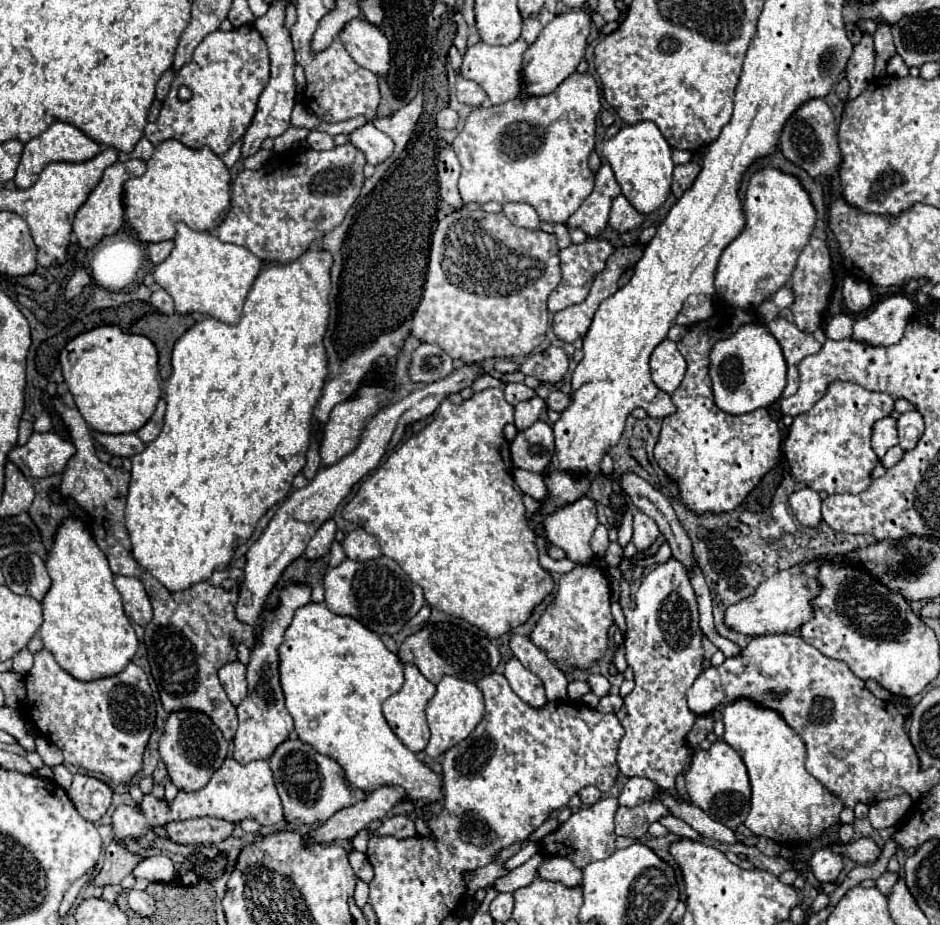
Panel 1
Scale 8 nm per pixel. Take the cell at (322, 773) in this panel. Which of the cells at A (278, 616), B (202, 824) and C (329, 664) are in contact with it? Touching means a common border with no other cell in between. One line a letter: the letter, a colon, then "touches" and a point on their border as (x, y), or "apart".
A: touches (277, 747)
B: apart
C: touches (335, 762)

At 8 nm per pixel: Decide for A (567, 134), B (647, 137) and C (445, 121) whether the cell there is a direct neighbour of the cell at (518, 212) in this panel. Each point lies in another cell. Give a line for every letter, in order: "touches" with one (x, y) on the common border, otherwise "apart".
A: touches (529, 204)
B: apart
C: apart

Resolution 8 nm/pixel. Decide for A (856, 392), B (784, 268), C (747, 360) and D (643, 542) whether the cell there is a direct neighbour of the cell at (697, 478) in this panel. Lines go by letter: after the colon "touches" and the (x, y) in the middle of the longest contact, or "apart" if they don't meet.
A: touches (781, 447)
B: touches (741, 309)
C: touches (710, 378)
D: apart

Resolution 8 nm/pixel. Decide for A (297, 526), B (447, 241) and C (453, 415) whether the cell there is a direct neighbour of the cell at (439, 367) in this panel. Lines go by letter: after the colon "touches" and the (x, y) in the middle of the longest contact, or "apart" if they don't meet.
A: touches (439, 379)
B: touches (440, 347)
C: apart

